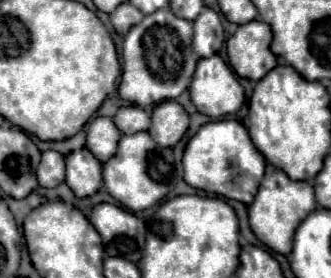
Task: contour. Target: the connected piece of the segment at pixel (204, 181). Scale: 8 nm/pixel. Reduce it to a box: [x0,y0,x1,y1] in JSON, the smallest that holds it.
[183,119,265,205]

